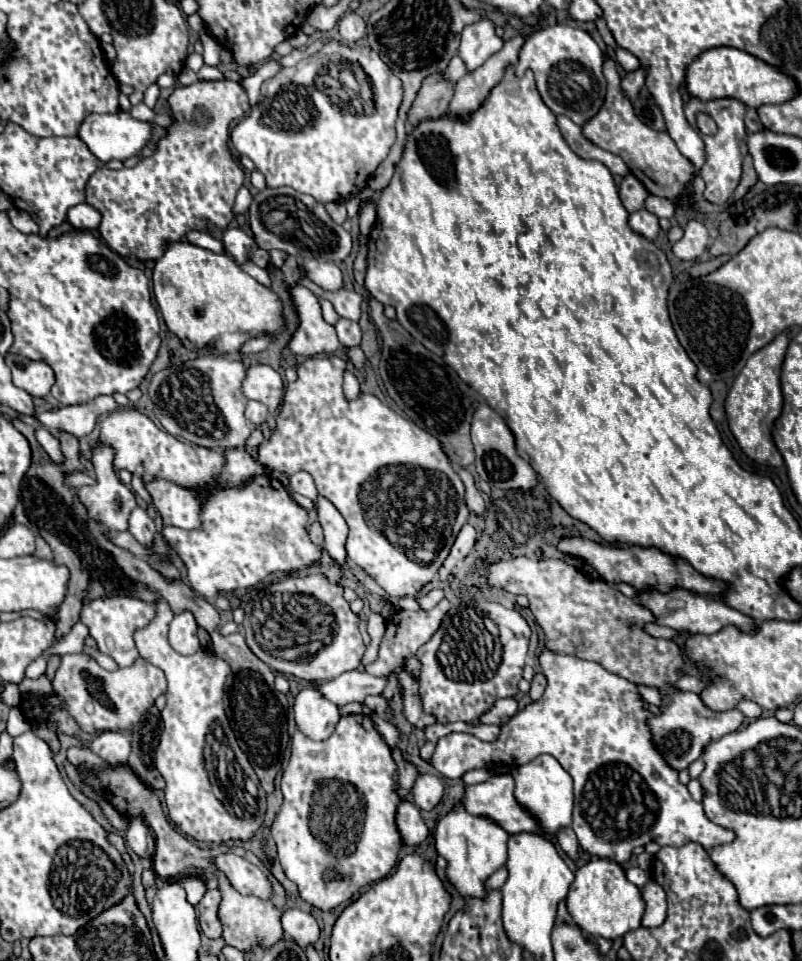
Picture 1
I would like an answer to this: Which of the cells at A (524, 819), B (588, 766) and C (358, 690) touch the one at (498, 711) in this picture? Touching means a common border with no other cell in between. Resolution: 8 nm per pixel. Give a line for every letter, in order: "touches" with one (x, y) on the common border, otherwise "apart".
A: apart
B: touches (510, 718)
C: apart

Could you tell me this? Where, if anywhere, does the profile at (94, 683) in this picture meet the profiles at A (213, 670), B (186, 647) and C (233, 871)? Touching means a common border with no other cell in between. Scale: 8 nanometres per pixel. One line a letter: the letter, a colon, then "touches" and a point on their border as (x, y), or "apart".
A: touches (159, 668)
B: apart
C: apart

